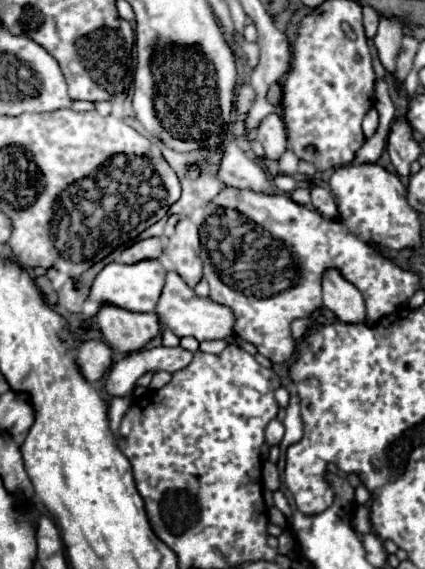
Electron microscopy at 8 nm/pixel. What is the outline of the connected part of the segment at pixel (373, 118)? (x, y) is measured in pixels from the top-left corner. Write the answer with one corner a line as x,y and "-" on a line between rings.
372,108
366,116
364,116
364,122
362,122
362,130
364,130
364,138
370,138
378,128
378,112

